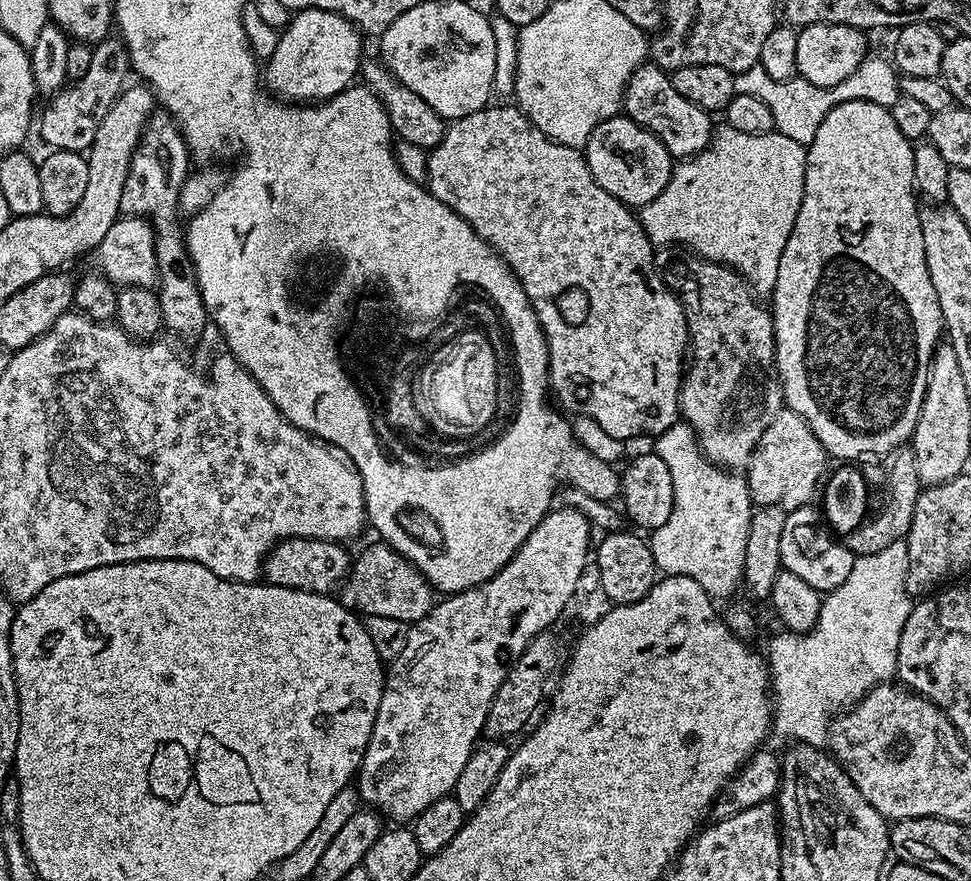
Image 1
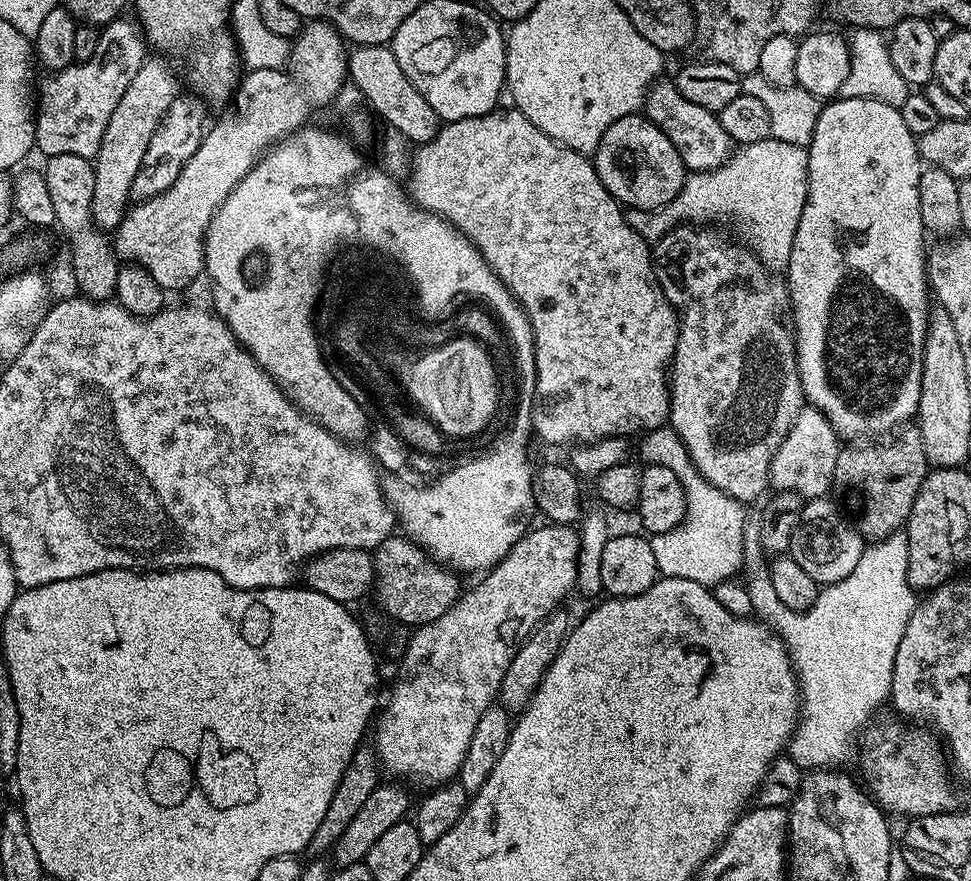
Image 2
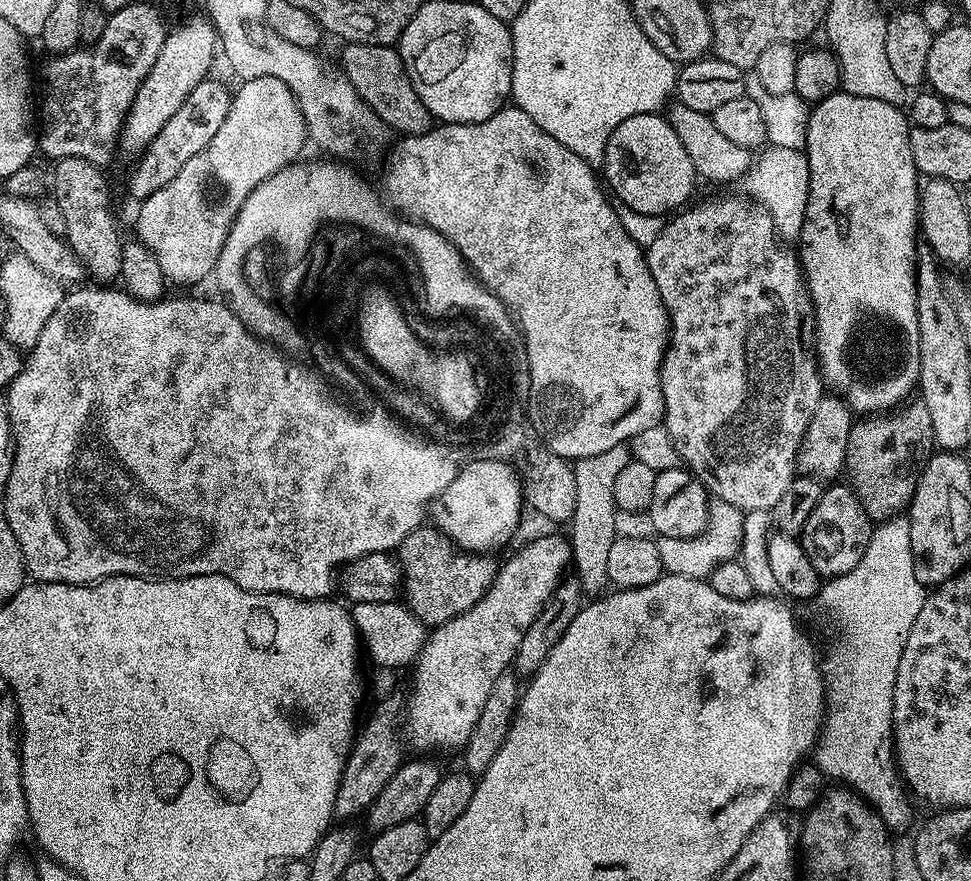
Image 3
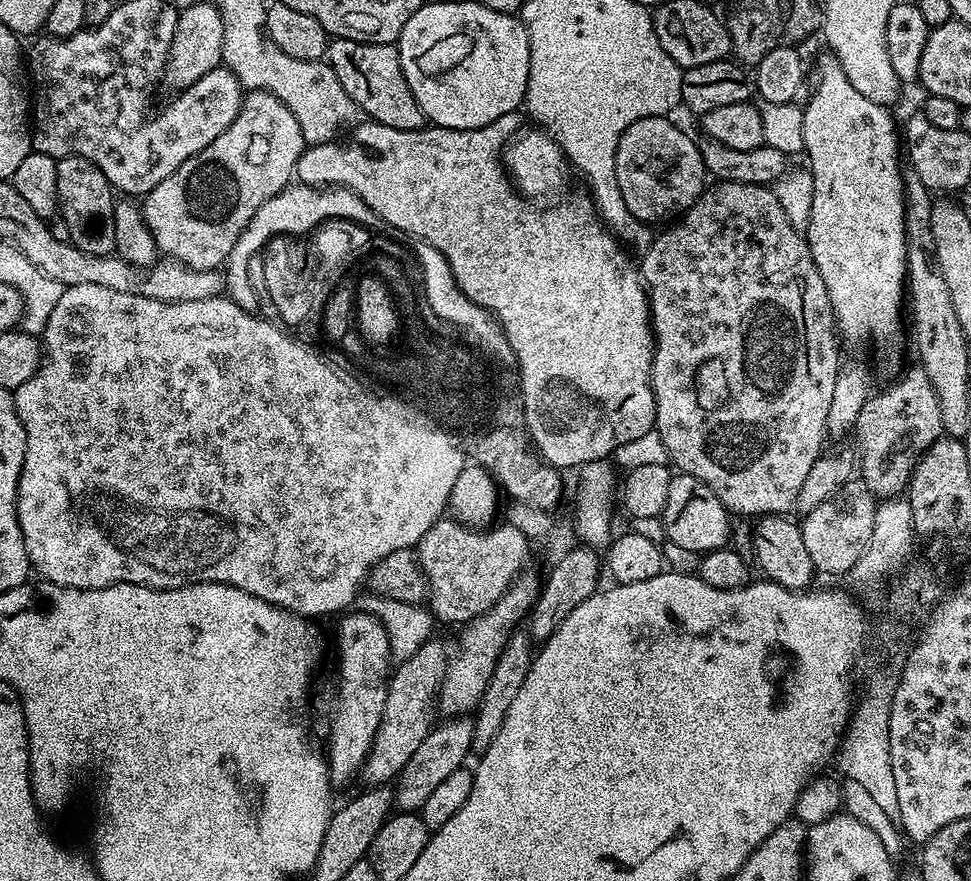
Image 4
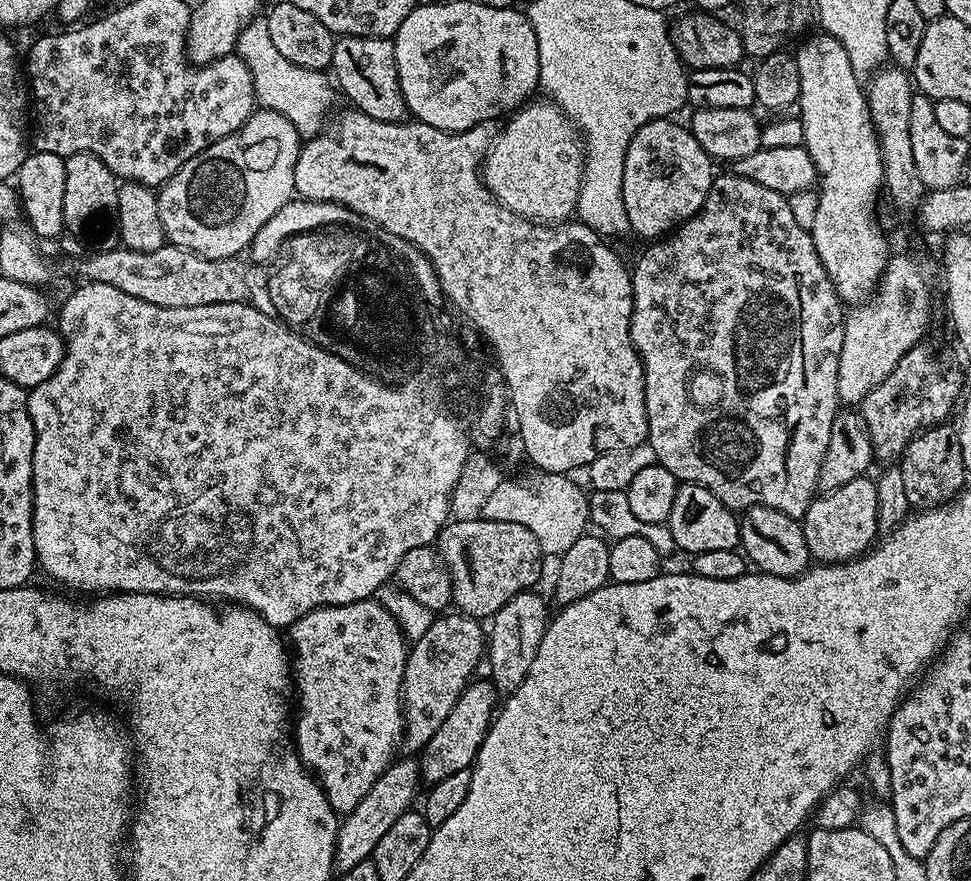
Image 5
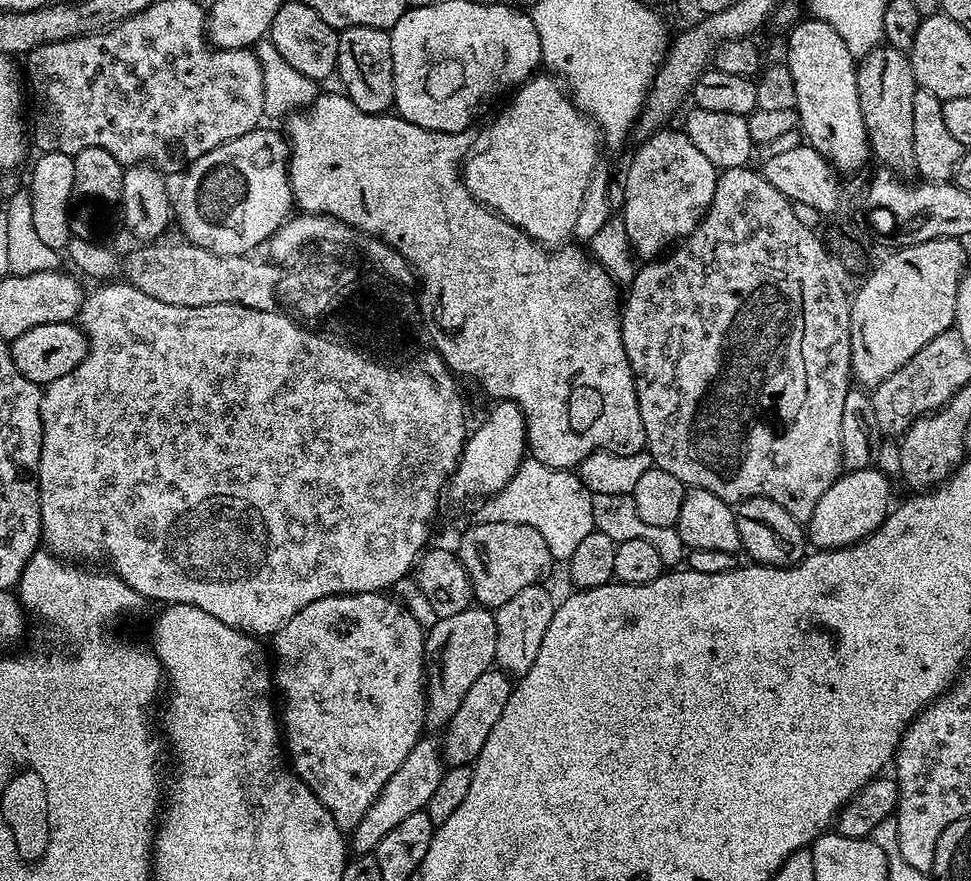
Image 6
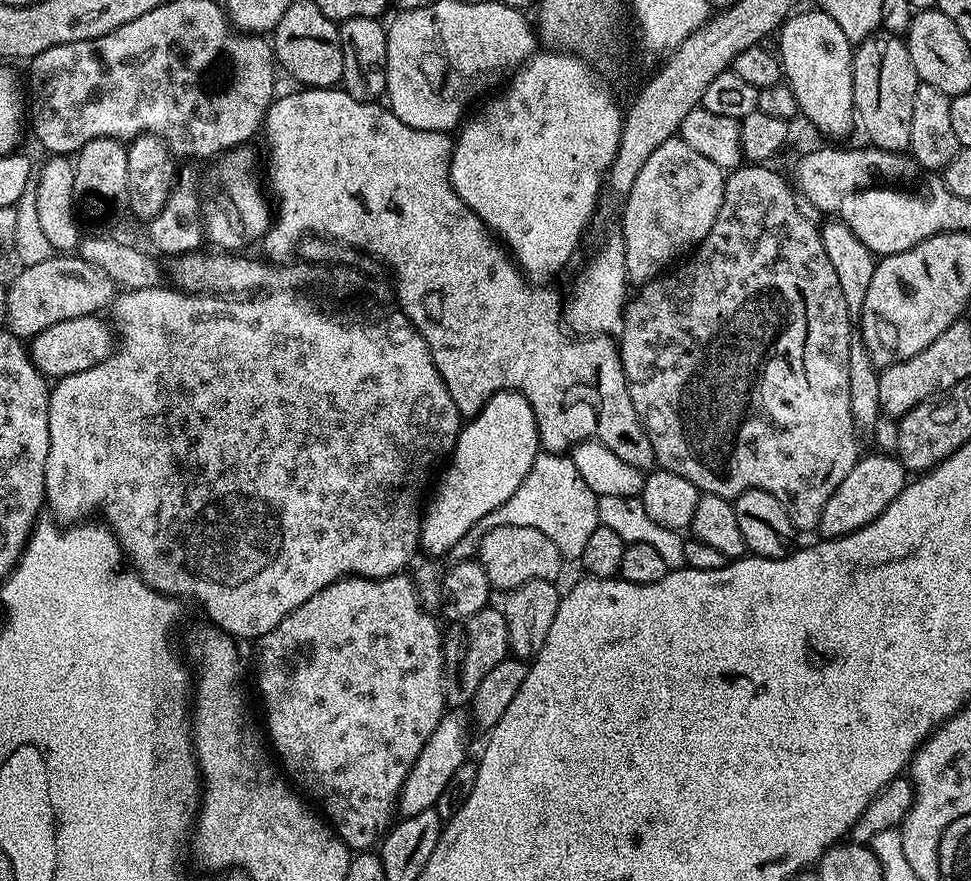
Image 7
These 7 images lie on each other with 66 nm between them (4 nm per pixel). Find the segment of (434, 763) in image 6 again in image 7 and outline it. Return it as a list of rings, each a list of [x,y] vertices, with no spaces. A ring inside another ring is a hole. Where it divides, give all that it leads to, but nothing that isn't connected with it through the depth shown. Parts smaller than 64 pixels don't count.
[[[460,710],[445,711],[438,726],[434,726],[434,734],[430,734],[426,746],[422,746],[422,752],[418,754],[414,766],[410,766],[410,774],[406,774],[404,785],[400,787],[398,812],[401,817],[422,814],[435,808],[442,790],[446,790],[446,782],[454,778],[454,770],[466,763],[468,728],[464,725],[464,714]]]

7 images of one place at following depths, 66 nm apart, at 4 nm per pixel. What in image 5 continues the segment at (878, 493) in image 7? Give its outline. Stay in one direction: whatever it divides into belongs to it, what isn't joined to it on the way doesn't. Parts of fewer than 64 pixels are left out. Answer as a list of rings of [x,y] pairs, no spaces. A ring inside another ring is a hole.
[[[862,475],[854,478],[854,482],[846,482],[846,486],[838,490],[817,495],[808,507],[802,518],[802,527],[808,555],[813,561],[821,564],[844,564],[863,556],[873,547],[880,522],[878,490],[876,480],[868,479],[867,475]]]

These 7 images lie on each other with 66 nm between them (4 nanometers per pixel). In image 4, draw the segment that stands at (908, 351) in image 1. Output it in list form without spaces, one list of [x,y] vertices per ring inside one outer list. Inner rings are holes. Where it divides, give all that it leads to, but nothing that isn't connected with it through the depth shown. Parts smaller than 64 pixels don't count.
[[[824,52],[820,57],[816,60],[816,68],[820,71],[820,81],[816,84],[816,89],[812,92],[812,97],[809,98],[808,104],[805,103],[803,105],[804,110],[804,152],[806,153],[806,157],[808,156],[808,164],[807,167],[810,169],[812,173],[812,181],[814,182],[814,198],[810,202],[810,218],[808,219],[806,225],[806,239],[808,245],[810,246],[810,254],[814,258],[814,266],[818,268],[818,274],[822,276],[822,282],[826,286],[826,294],[830,298],[830,306],[832,307],[832,315],[836,317],[836,331],[838,333],[839,339],[841,341],[844,340],[861,340],[864,344],[873,344],[876,348],[885,348],[888,351],[888,364],[892,368],[899,369],[901,367],[899,356],[900,356],[900,343],[904,340],[904,328],[906,332],[906,324],[900,321],[900,307],[905,307],[906,304],[906,277],[908,274],[908,267],[906,266],[906,242],[904,241],[904,187],[903,187],[903,177],[902,177],[902,167],[900,168],[900,160],[902,164],[902,140],[898,135],[898,124],[896,128],[896,124],[892,121],[892,116],[887,107],[883,104],[875,104],[874,102],[870,102],[870,98],[866,98],[866,94],[858,94],[858,90],[854,90],[854,86],[850,82],[850,78],[846,78],[846,74],[844,73],[844,69],[842,67],[842,60],[839,55],[831,56],[830,53]]]

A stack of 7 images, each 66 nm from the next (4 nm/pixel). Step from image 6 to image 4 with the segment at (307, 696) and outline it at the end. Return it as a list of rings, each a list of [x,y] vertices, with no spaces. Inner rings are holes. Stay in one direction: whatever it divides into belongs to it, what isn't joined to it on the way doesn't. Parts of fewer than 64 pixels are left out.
[[[352,610],[341,615],[336,622],[336,697],[332,700],[332,713],[328,716],[326,759],[328,779],[333,785],[340,786],[359,777],[360,767],[376,741],[378,726],[386,710],[388,681],[394,659],[390,639],[377,616]]]

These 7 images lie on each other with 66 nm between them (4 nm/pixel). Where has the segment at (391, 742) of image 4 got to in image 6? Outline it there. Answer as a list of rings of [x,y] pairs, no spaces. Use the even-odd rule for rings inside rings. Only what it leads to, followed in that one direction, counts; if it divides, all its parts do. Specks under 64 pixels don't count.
[[[469,606],[458,614],[450,614],[450,618],[439,618],[432,628],[427,629],[424,637],[424,654],[426,657],[426,711],[424,722],[429,729],[443,729],[450,722],[455,711],[458,710],[462,698],[469,693],[470,686],[481,677],[484,671],[495,665],[497,642],[496,617],[483,606]]]

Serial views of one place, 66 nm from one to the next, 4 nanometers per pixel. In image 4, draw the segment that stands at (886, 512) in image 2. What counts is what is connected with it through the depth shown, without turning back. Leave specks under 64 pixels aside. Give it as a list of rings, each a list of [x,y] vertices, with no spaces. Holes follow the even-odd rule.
[[[919,366],[906,368],[893,384],[886,385],[881,392],[873,391],[862,410],[858,410],[854,429],[856,444],[860,447],[858,476],[877,498],[901,495],[907,489],[920,455],[944,432],[938,394],[934,394],[930,378],[926,378]]]

